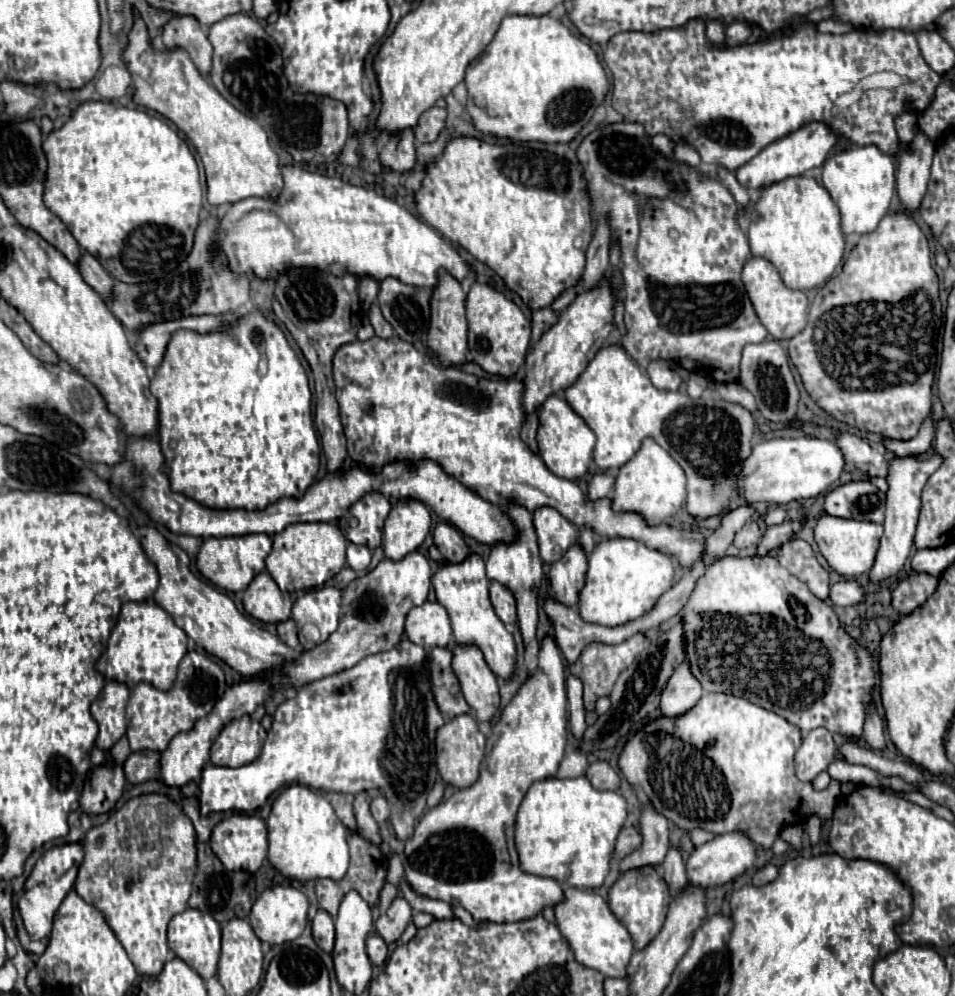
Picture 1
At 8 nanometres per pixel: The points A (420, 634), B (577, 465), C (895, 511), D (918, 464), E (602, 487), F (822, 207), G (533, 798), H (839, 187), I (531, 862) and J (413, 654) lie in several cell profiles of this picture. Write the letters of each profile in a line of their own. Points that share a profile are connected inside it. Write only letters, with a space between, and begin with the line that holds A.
A
B
C D
E
F
G I
H
J

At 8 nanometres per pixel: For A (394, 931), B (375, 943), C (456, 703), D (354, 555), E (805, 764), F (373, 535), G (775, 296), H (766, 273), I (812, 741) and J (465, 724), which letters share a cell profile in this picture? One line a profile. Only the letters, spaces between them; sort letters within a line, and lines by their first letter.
A
B
C
D
E I
F
G H
J

